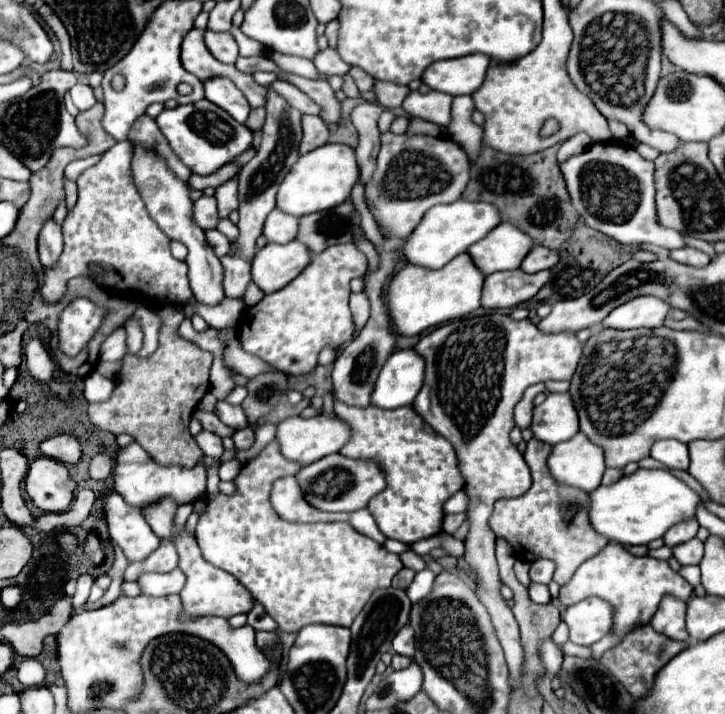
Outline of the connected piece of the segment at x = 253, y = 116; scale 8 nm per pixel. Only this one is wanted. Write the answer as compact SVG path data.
M258 107L258 109L252 109L252 113L250 113L248 121L246 121L246 127L252 129L252 131L258 131L258 129L262 129L264 121L266 121L266 109Z

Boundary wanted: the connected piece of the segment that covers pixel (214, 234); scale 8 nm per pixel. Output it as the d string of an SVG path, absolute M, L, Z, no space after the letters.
M208 229L208 231L204 231L204 235L206 235L208 245L214 249L216 257L224 257L224 255L230 251L230 241L228 241L228 237L222 235L220 231Z

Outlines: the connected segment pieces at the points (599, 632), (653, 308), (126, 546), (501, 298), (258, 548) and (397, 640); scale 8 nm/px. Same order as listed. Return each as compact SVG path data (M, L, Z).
M588 597L566 609L564 621L570 629L570 641L592 645L614 627L614 607L600 597Z
M652 295L636 297L618 309L614 309L602 323L602 327L612 327L612 329L656 329L664 325L664 319L670 313L670 305Z
M114 489L104 495L104 515L112 541L122 547L130 563L148 557L159 547L160 539L154 535L150 525L146 525L142 513L126 505Z
M520 269L492 273L484 279L482 307L484 309L510 309L532 299L540 287L548 281L550 273L540 271L528 275Z
M268 443L252 461L248 461L238 479L234 479L238 491L234 495L216 495L208 499L204 515L200 515L196 527L196 541L202 557L214 567L234 575L252 595L260 601L266 613L278 623L282 631L298 633L310 623L326 623L350 627L354 617L362 611L366 601L376 589L390 587L392 577L402 569L400 557L388 553L382 545L356 533L346 523L288 523L276 515L270 503L272 483L280 477L298 473L300 465L286 461L278 453L278 443Z
M404 625L404 627L396 633L392 645L394 645L394 651L396 651L398 655L414 657L414 631L412 631L412 627L410 627L410 625Z

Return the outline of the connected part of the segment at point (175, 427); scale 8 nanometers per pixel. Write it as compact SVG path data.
M163 306L156 313L162 321L158 349L147 359L126 355L122 375L118 375L112 399L104 403L89 403L88 417L94 425L100 425L110 433L132 435L158 465L180 465L190 469L198 463L202 451L188 431L188 421L200 399L208 393L212 353L198 349L194 343L178 335L178 325L184 319L182 309Z

